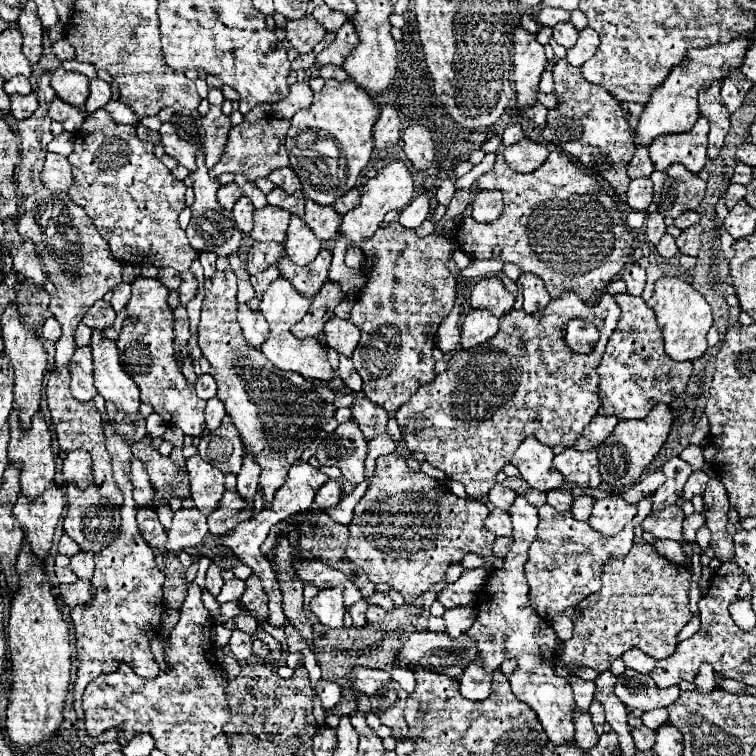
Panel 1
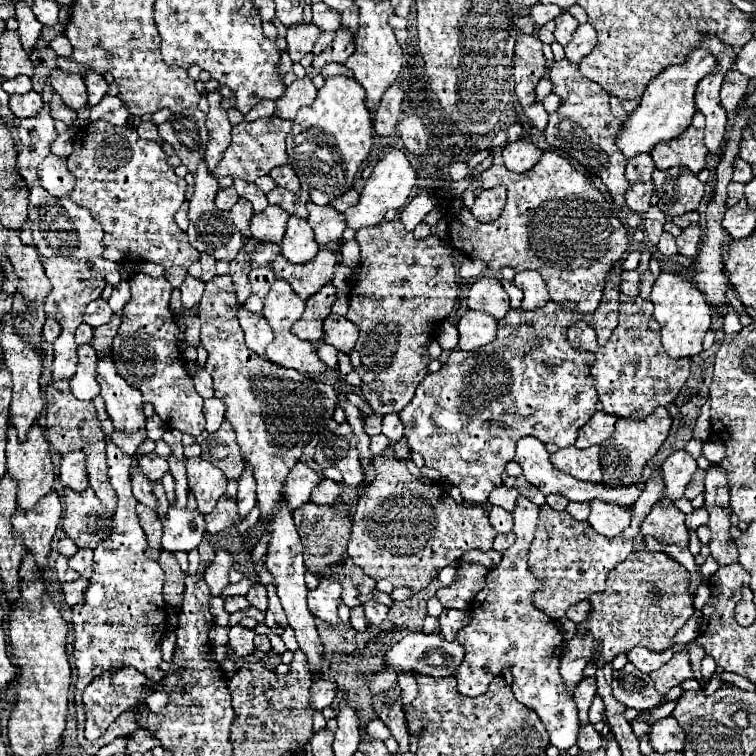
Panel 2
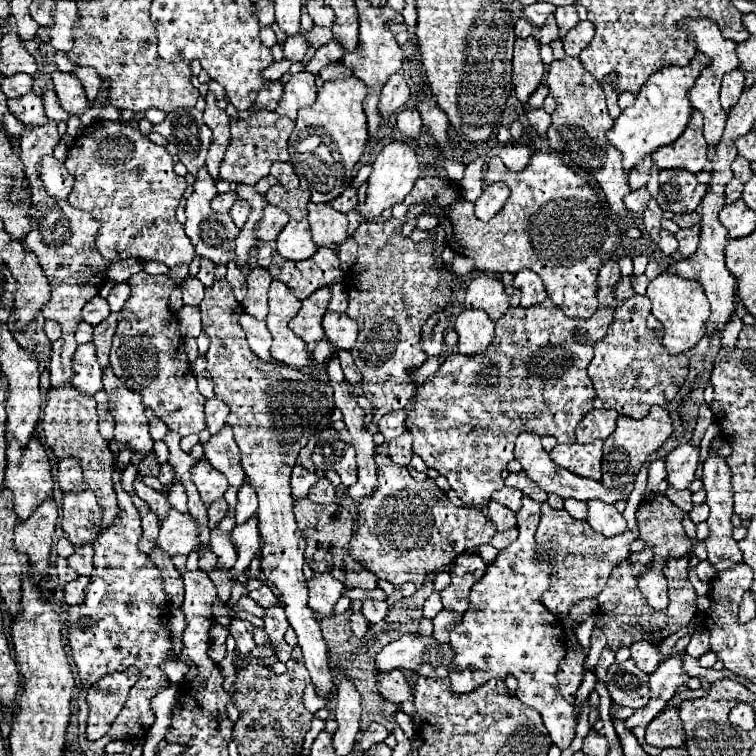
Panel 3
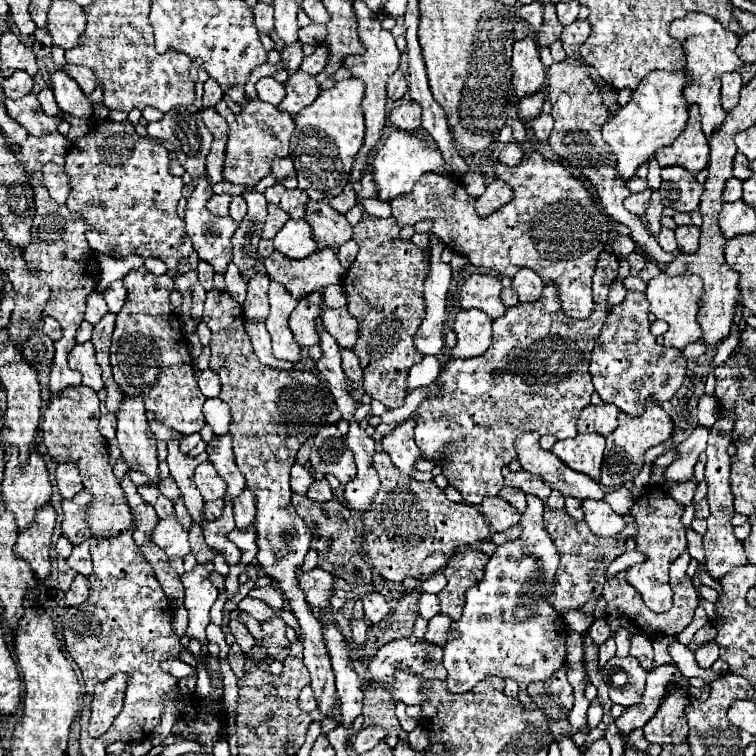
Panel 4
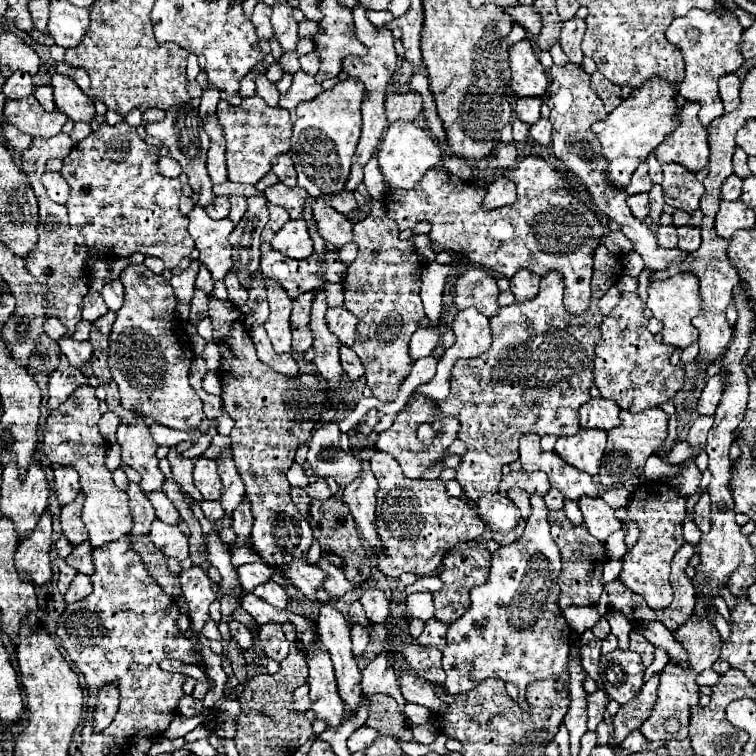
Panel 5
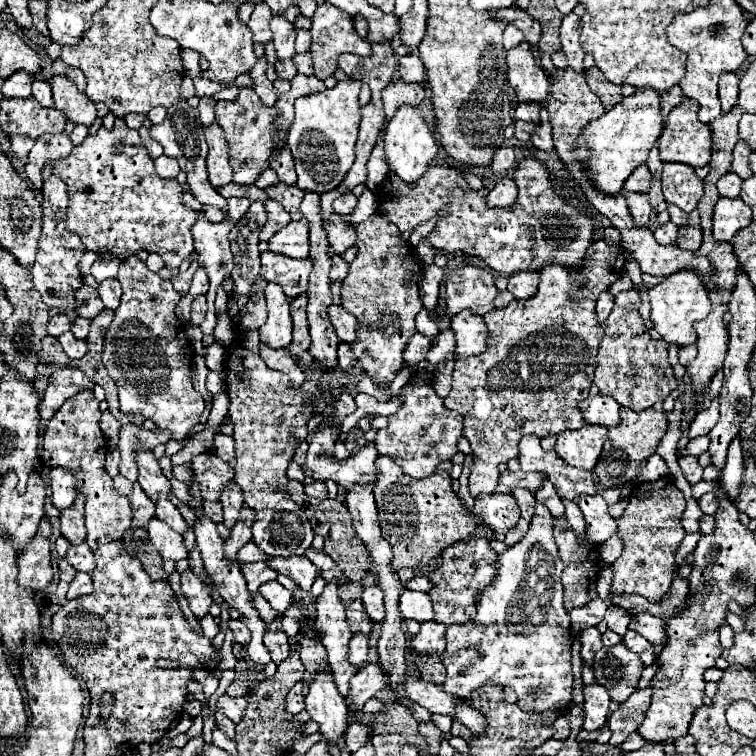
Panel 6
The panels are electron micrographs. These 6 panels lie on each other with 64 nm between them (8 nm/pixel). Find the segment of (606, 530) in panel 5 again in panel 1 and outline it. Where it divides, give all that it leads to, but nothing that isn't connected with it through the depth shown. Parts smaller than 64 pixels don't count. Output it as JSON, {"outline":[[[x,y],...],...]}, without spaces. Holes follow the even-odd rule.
{"outline":[[[606,498],[606,500],[596,500],[592,514],[588,518],[588,524],[606,536],[618,534],[632,518],[636,516],[636,506],[626,504],[620,498]]]}

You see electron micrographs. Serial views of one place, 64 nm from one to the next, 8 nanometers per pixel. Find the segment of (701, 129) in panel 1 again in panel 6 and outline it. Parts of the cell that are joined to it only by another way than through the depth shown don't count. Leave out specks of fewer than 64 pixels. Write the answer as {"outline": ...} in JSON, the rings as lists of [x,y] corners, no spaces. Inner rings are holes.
{"outline":[[[686,98],[682,104],[674,106],[668,114],[666,128],[658,140],[660,160],[662,162],[684,162],[692,168],[706,166],[710,162],[710,146],[712,146],[712,130],[708,124],[698,120],[698,104],[692,98]]]}

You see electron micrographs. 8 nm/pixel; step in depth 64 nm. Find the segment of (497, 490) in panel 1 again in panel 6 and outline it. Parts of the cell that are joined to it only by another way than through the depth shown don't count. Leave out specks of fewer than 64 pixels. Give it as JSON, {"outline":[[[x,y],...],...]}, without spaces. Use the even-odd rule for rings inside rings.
{"outline":[[[516,488],[516,490],[512,490],[512,496],[516,498],[516,502],[518,502],[520,510],[522,510],[522,518],[530,522],[532,516],[534,516],[534,504],[536,504],[534,494],[524,490],[524,488]]]}

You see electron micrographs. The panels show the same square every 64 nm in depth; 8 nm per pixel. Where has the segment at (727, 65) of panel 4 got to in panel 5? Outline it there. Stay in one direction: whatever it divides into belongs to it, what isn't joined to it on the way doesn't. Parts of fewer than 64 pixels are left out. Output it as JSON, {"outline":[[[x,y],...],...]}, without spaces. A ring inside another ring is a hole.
{"outline":[[[722,2],[716,4],[716,10],[690,10],[686,16],[674,18],[670,28],[666,30],[666,38],[682,50],[686,62],[686,78],[678,86],[678,94],[686,100],[700,102],[698,118],[708,128],[708,124],[722,116],[722,100],[718,96],[718,78],[728,72],[736,72],[744,58],[740,56],[740,38],[742,38],[742,24],[736,14]]]}

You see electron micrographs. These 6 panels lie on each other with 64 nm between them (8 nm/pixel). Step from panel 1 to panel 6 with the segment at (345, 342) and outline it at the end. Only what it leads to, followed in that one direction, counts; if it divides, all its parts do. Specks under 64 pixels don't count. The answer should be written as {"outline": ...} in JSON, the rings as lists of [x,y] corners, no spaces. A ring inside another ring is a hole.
{"outline":[[[332,304],[328,308],[328,316],[330,316],[330,322],[334,324],[334,330],[342,342],[350,344],[356,340],[356,318],[350,312],[346,312],[342,306]]]}

